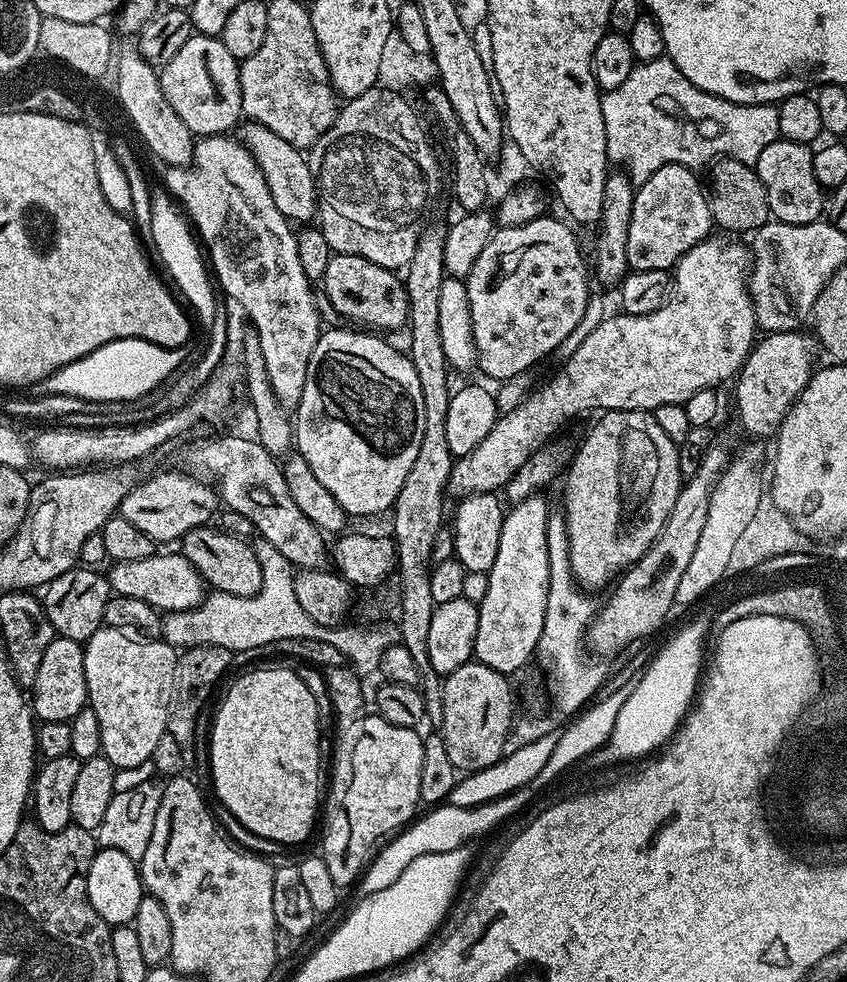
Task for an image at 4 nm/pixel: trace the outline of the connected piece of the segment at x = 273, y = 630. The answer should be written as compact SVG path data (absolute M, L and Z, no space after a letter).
M263 538L254 544L256 557L262 566L262 586L253 596L235 596L215 590L209 591L204 601L185 612L169 612L163 617L163 639L173 646L213 644L229 648L234 654L242 650L254 650L258 646L273 644L286 638L314 638L324 634L317 628L318 622L302 610L294 594L293 565L289 564L270 542Z

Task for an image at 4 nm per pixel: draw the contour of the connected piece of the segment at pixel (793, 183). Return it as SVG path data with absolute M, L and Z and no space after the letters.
M783 138L770 142L754 165L766 186L768 211L782 224L813 224L821 219L826 208L826 192L818 178L814 178L813 151L806 144L790 142Z

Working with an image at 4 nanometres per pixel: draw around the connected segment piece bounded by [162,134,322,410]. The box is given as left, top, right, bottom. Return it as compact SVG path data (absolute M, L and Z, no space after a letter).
M225 134L197 139L191 164L169 167L162 184L179 203L180 200L184 203L183 211L190 217L206 249L211 271L218 284L220 279L225 294L244 307L245 314L252 319L249 320L251 327L258 330L258 342L262 342L262 358L266 358L266 374L270 374L274 398L283 408L294 410L302 402L306 366L310 366L310 354L314 354L314 346L322 331L320 312L312 298L313 285L303 273L299 261L297 233L292 230L293 225L274 206L266 178L250 150L239 139L232 138Z

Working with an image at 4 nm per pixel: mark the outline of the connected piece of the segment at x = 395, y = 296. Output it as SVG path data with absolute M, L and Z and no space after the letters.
M332 254L329 265L326 266L322 286L333 310L338 315L353 320L356 323L353 325L363 326L368 330L385 328L388 332L395 328L403 329L407 325L408 295L403 279L393 269L378 266L366 258Z

